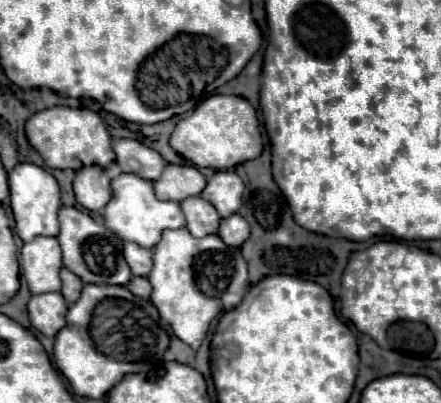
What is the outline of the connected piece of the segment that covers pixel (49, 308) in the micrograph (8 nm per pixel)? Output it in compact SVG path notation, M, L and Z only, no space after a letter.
M41 293L33 295L29 301L31 325L47 337L55 337L61 327L65 327L67 303L61 293Z

